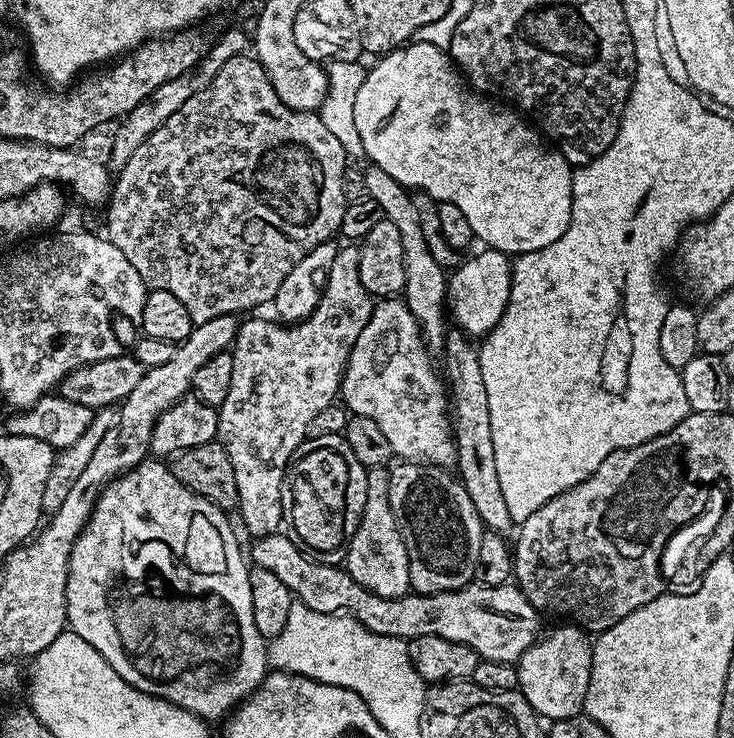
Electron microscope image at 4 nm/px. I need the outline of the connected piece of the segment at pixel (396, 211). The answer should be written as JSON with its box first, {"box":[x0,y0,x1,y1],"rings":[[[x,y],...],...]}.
{"box":[363,164,448,353],"rings":[[[373,164],[367,165],[367,167],[363,169],[364,185],[368,192],[367,197],[378,202],[385,219],[393,222],[398,229],[398,234],[401,235],[406,277],[402,299],[408,305],[410,314],[414,314],[424,339],[424,345],[428,347],[429,353],[443,353],[444,333],[446,331],[444,316],[446,320],[446,301],[448,298],[446,270],[431,257],[430,248],[426,245],[426,238],[423,237],[422,229],[419,227],[419,217],[415,212],[411,193],[400,183],[395,182],[394,178],[391,178],[390,174],[382,170],[381,167]]]}

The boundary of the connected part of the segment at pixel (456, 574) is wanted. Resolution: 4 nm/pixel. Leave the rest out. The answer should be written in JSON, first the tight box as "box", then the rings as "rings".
{"box":[390,462,485,594],"rings":[[[400,462],[390,471],[390,510],[398,522],[410,566],[410,588],[416,594],[438,594],[467,588],[477,579],[478,546],[485,534],[470,494],[451,471],[423,462]]]}

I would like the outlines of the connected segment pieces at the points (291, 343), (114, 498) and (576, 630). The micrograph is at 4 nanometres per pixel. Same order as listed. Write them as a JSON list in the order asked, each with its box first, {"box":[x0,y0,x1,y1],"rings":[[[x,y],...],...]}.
[{"box":[218,242,374,538],"rings":[[[348,242],[343,246],[337,247],[334,266],[330,266],[330,278],[326,278],[326,286],[324,287],[322,298],[318,302],[314,314],[310,314],[307,318],[301,320],[299,324],[289,326],[269,318],[269,320],[248,320],[245,324],[243,321],[236,329],[236,341],[233,342],[230,349],[234,374],[230,374],[230,391],[226,394],[226,402],[222,402],[218,409],[220,417],[218,440],[219,443],[225,445],[228,449],[230,466],[234,470],[234,482],[238,490],[238,513],[240,512],[240,520],[244,523],[245,530],[252,535],[252,538],[275,536],[281,531],[284,523],[282,518],[282,482],[284,481],[286,466],[290,462],[296,447],[308,436],[310,418],[315,418],[319,412],[326,410],[326,406],[337,403],[340,394],[340,379],[344,376],[344,367],[350,358],[350,350],[354,350],[354,342],[358,342],[358,334],[362,334],[362,326],[366,326],[366,322],[370,322],[374,297],[368,293],[366,286],[362,286],[362,274],[358,274],[359,257],[360,249],[355,243]]]},{"box":[66,458,270,721],"rings":[[[156,458],[145,460],[131,472],[118,476],[100,491],[100,497],[92,507],[92,517],[88,525],[80,531],[80,537],[72,543],[72,553],[68,559],[68,577],[66,578],[66,621],[67,627],[75,632],[79,639],[90,642],[94,650],[126,681],[131,688],[150,694],[178,706],[181,712],[193,712],[205,721],[223,721],[241,702],[251,696],[254,689],[262,683],[270,671],[268,650],[258,626],[254,626],[254,606],[250,602],[249,565],[246,556],[240,553],[240,544],[236,541],[236,532],[227,520],[225,509],[214,506],[206,498],[194,494],[178,478],[174,478],[171,467]]]},{"box":[516,622,593,722],"rings":[[[564,622],[561,625],[561,628],[556,628],[553,632],[545,631],[524,651],[516,670],[520,679],[518,690],[526,698],[526,702],[530,702],[536,715],[548,722],[578,716],[584,712],[583,697],[590,686],[590,674],[592,673],[593,641],[590,639],[589,633],[571,622]]]}]

